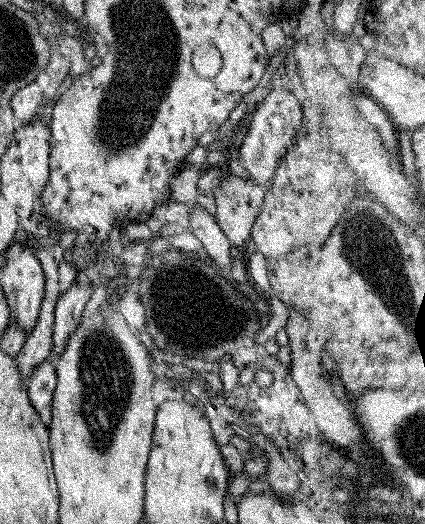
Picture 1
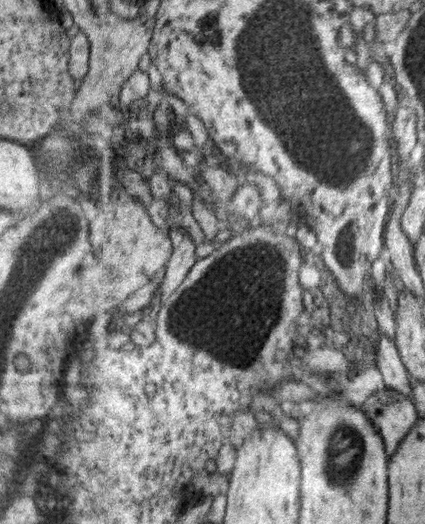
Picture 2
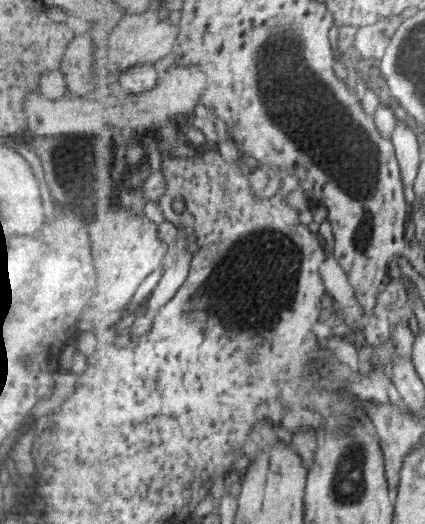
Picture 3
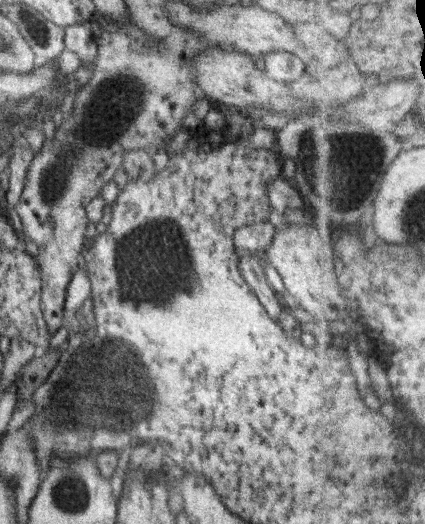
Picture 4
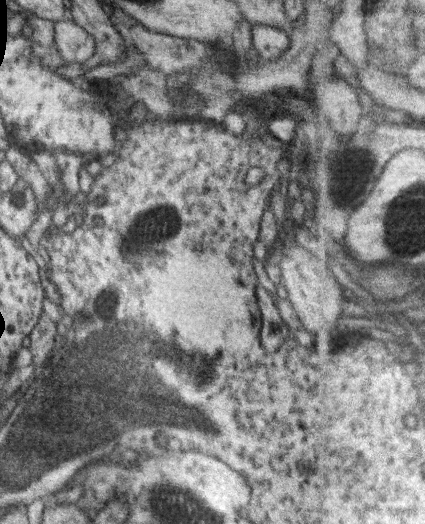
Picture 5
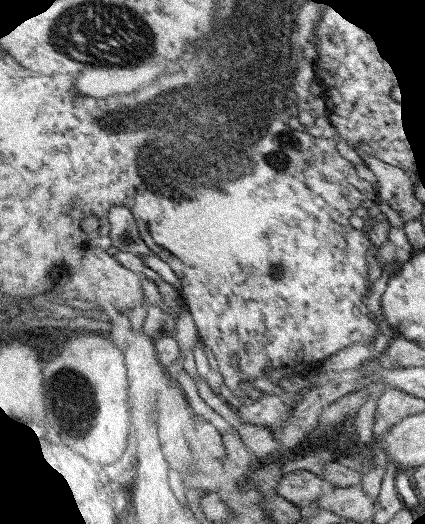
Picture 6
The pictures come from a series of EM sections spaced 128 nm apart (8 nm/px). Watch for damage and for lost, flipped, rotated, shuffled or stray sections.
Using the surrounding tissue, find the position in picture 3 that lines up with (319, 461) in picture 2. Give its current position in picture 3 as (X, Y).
(320, 463)

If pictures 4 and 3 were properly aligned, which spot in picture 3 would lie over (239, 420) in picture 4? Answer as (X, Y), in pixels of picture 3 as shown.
(185, 420)

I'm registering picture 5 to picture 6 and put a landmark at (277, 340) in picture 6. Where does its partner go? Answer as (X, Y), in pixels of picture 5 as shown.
(202, 166)

